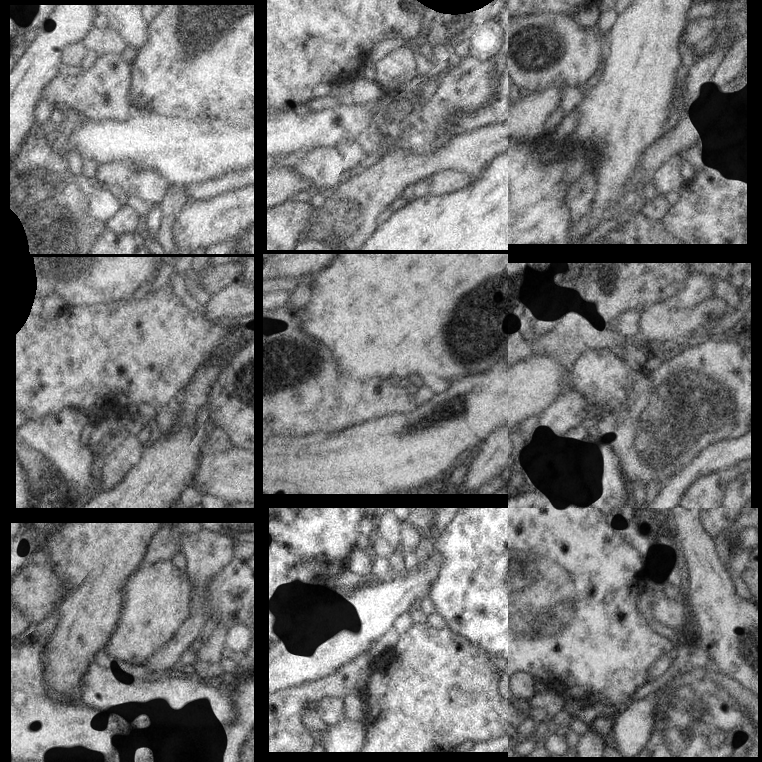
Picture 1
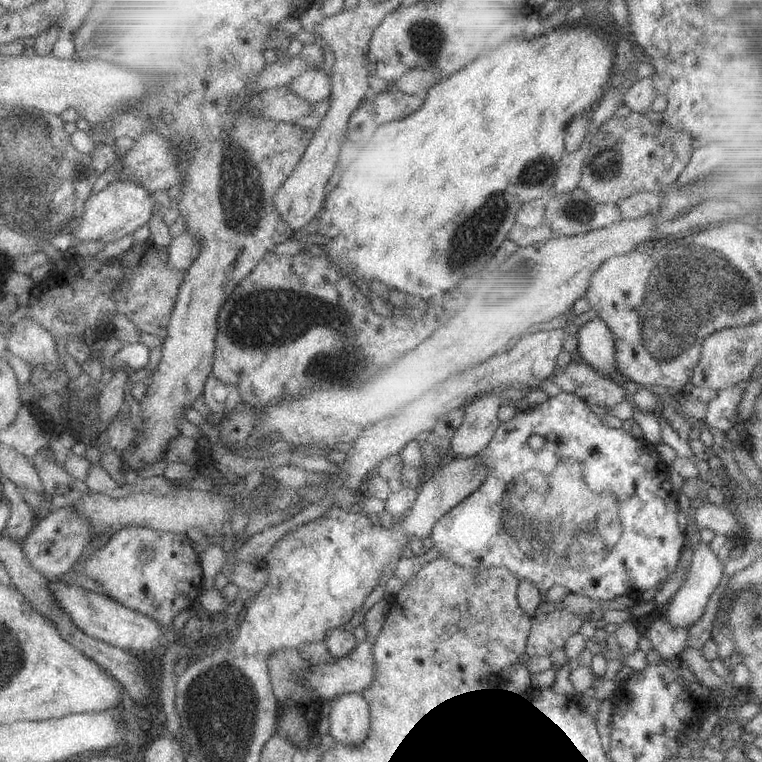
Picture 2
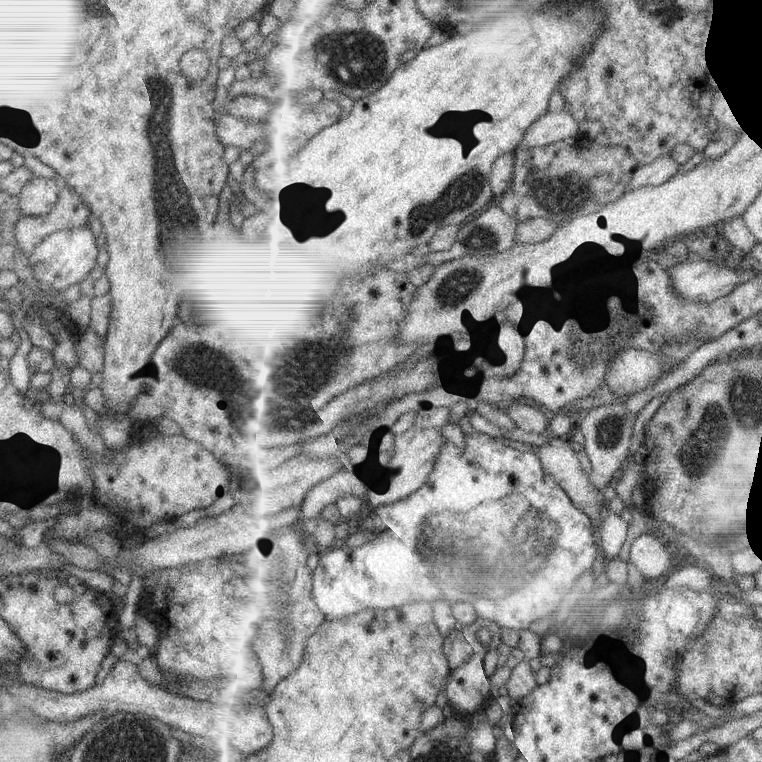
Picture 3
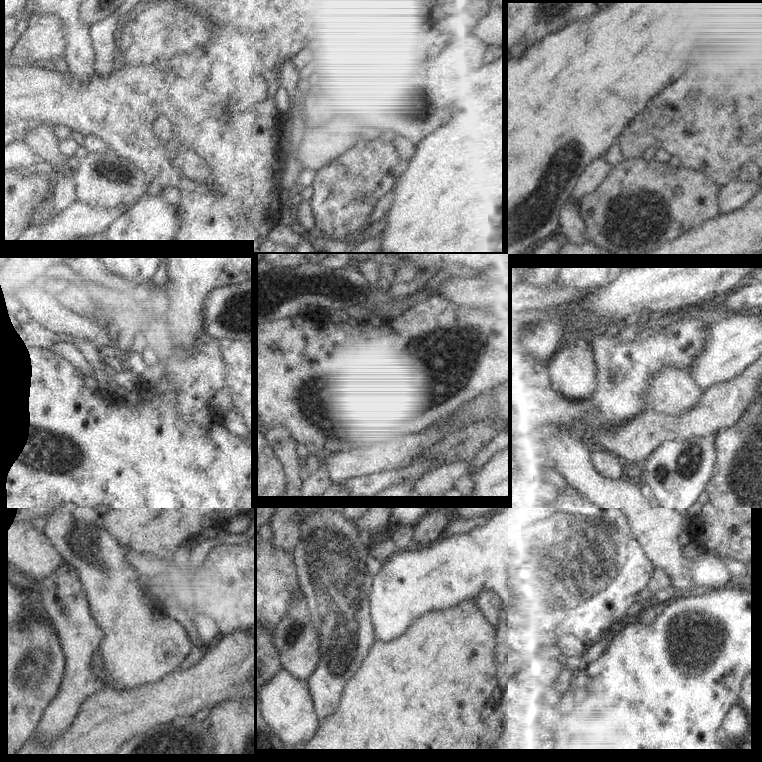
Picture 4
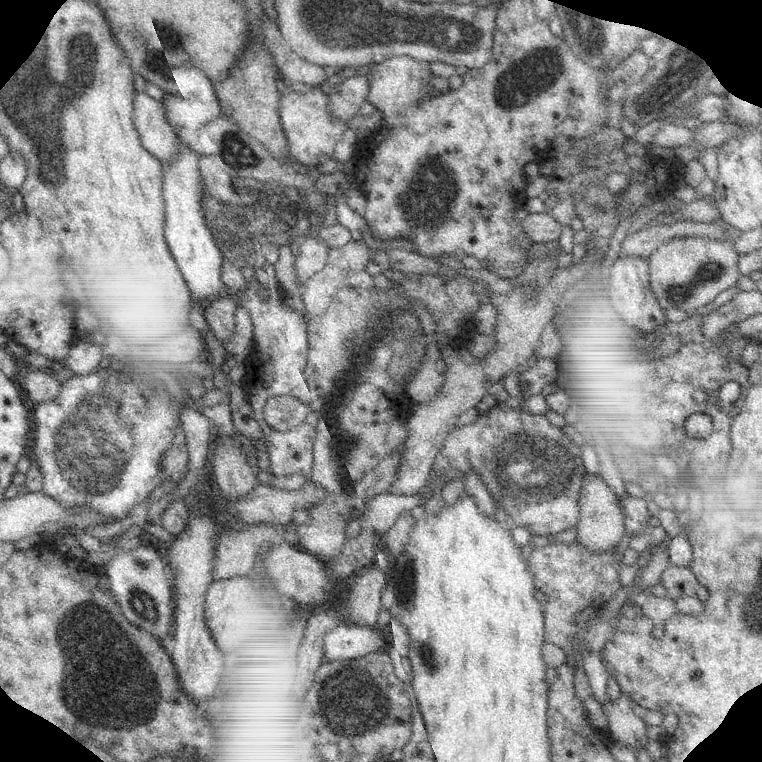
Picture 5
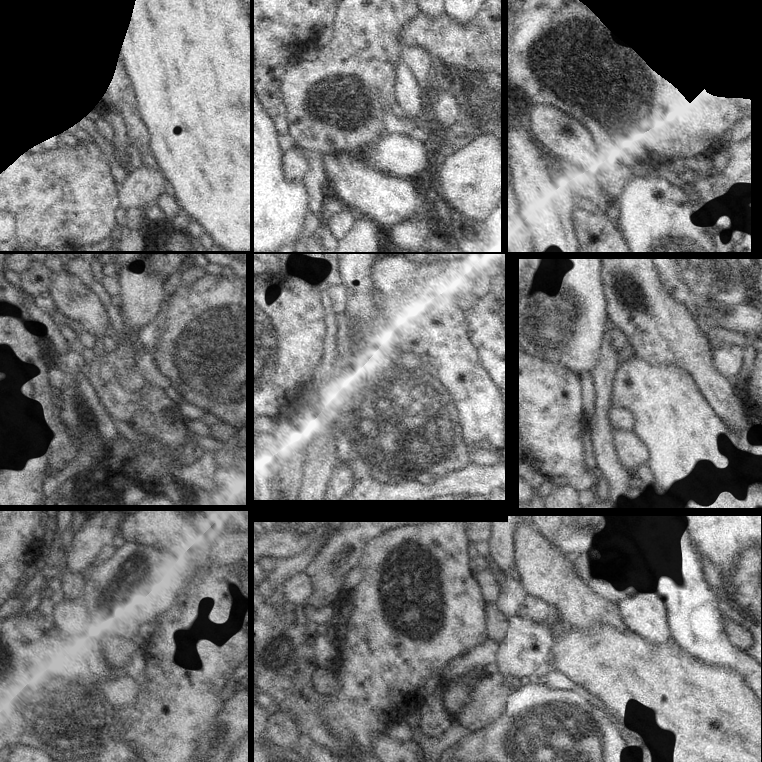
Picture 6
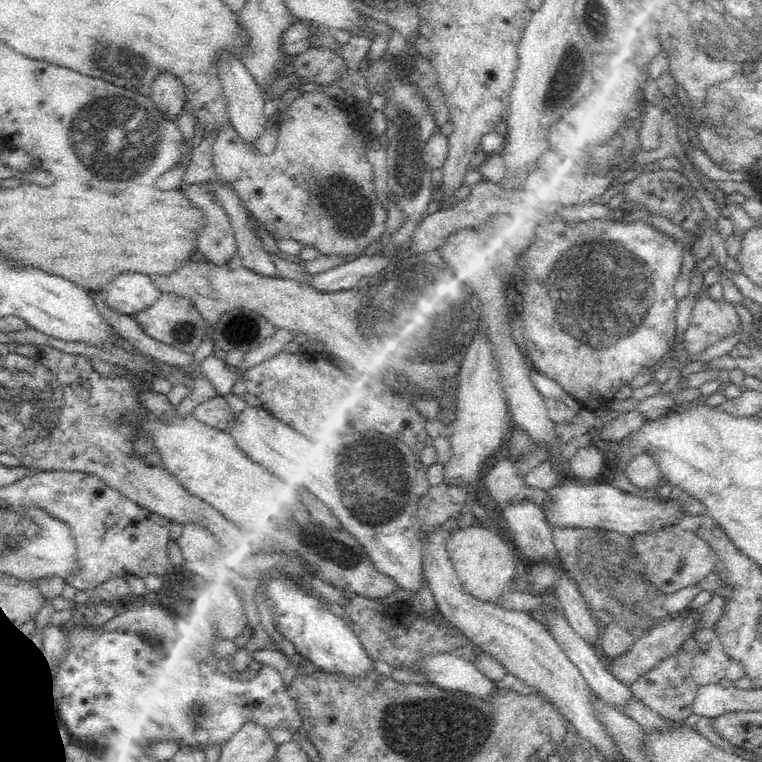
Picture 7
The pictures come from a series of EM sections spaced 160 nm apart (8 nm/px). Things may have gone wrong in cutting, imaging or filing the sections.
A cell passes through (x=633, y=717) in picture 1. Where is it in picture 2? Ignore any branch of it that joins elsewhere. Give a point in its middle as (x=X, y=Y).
(x=693, y=600)

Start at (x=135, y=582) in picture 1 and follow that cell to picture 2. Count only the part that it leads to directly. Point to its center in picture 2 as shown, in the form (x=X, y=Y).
(x=162, y=588)

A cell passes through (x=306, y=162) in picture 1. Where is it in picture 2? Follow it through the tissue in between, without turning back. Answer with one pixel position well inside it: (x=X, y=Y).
(x=312, y=86)

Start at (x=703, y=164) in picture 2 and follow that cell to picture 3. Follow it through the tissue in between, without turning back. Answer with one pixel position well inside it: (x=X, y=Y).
(x=653, y=175)

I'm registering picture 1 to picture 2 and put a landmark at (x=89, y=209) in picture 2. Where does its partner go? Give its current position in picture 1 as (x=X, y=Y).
(x=112, y=266)

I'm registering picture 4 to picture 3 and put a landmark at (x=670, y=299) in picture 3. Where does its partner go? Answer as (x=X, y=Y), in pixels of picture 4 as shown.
(x=735, y=341)

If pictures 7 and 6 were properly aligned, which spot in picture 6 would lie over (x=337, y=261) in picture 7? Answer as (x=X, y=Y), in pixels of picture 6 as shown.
(x=443, y=533)

